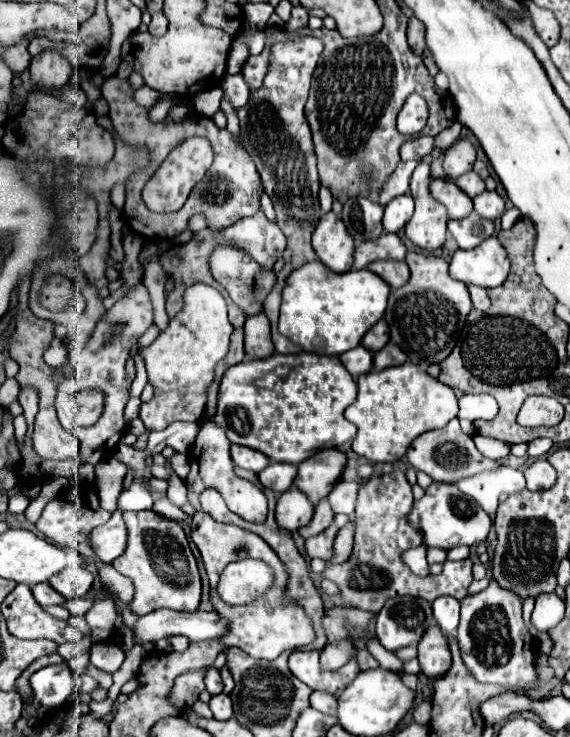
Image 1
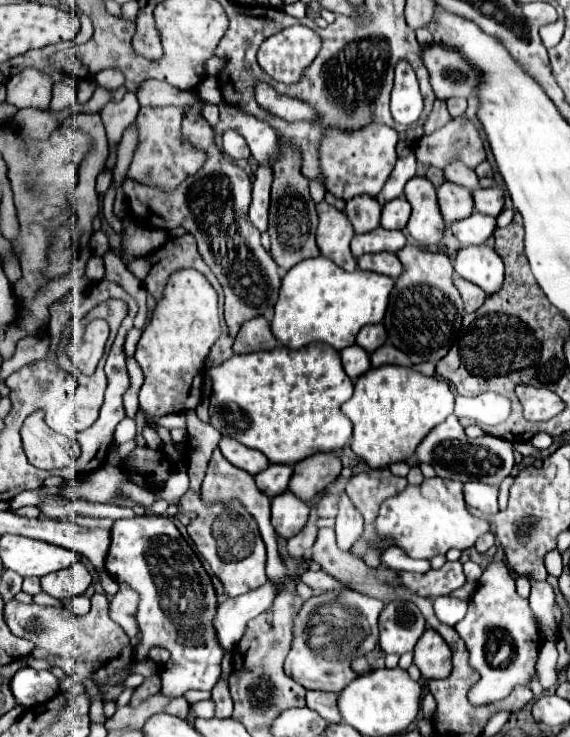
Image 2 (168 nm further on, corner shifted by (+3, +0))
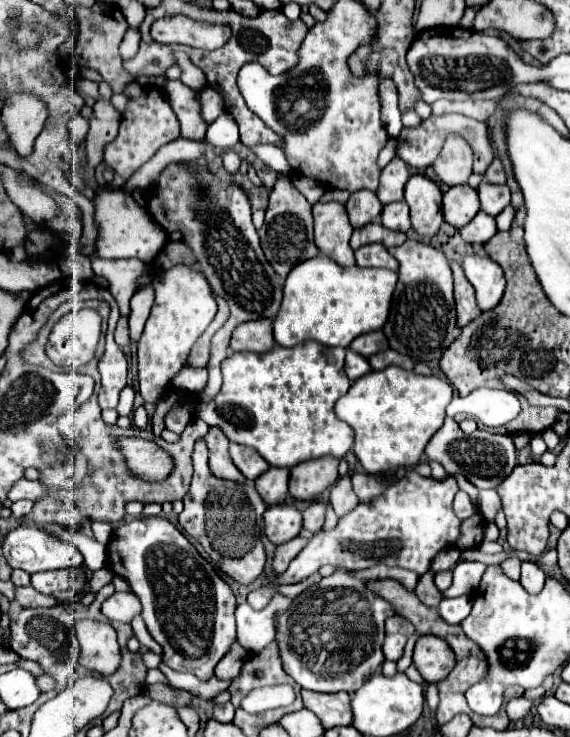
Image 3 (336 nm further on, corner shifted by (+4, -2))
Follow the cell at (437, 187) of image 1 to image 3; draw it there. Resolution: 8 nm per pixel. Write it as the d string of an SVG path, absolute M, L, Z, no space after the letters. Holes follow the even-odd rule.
M454 185L444 193L442 213L444 221L450 223L452 227L456 229L464 227L464 223L468 223L478 211L480 211L478 193L470 185Z

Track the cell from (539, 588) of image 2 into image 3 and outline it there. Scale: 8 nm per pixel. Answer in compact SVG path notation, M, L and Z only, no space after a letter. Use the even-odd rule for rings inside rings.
M524 561L524 563L522 563L520 583L522 583L522 587L524 587L528 593L540 593L540 591L544 589L546 575L544 575L544 571L542 571L536 563Z

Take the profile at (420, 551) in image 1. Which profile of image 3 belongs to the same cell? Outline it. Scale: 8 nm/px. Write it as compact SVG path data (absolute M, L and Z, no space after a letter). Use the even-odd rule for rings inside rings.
M376 565L364 571L356 571L356 577L336 571L330 577L324 577L320 583L312 585L302 595L298 595L290 609L280 617L278 649L282 665L284 671L302 689L320 693L338 693L338 691L354 693L356 689L362 687L364 679L370 677L382 665L384 621L386 617L394 615L394 609L390 609L390 605L384 599L380 599L372 591L366 591L364 587L364 579L382 579L382 577L390 577L404 583L408 591L414 591L418 583L416 571L408 571L404 567ZM350 605L358 605L358 625L354 611L350 611L354 607Z

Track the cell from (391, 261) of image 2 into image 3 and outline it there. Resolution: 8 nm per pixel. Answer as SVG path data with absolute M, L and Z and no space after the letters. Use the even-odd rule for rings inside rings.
M380 243L360 247L356 251L356 265L358 267L384 267L390 271L398 271L396 259Z

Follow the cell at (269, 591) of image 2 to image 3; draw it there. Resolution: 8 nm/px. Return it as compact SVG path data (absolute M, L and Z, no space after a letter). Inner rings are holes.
M410 469L404 479L388 487L380 497L370 503L360 503L352 513L342 517L332 531L318 531L282 575L248 593L248 605L252 609L264 609L276 595L276 585L298 583L316 573L322 565L340 565L350 571L360 571L386 563L408 567L418 575L424 575L434 557L442 549L456 545L456 539L460 539L462 521L452 509L456 491L458 483L450 475L438 481L432 477L420 477Z

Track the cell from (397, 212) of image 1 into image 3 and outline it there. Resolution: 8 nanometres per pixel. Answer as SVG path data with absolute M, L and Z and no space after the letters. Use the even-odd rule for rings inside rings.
M396 201L396 203L388 203L382 209L382 217L380 217L382 225L392 229L392 231L400 231L406 233L410 229L410 217L408 217L408 205L404 201Z

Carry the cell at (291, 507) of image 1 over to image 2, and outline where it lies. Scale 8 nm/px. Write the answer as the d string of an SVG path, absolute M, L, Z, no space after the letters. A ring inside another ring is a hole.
M285 491L271 501L271 525L275 527L277 535L289 539L297 535L309 517L309 507L301 499L293 497L293 493Z

